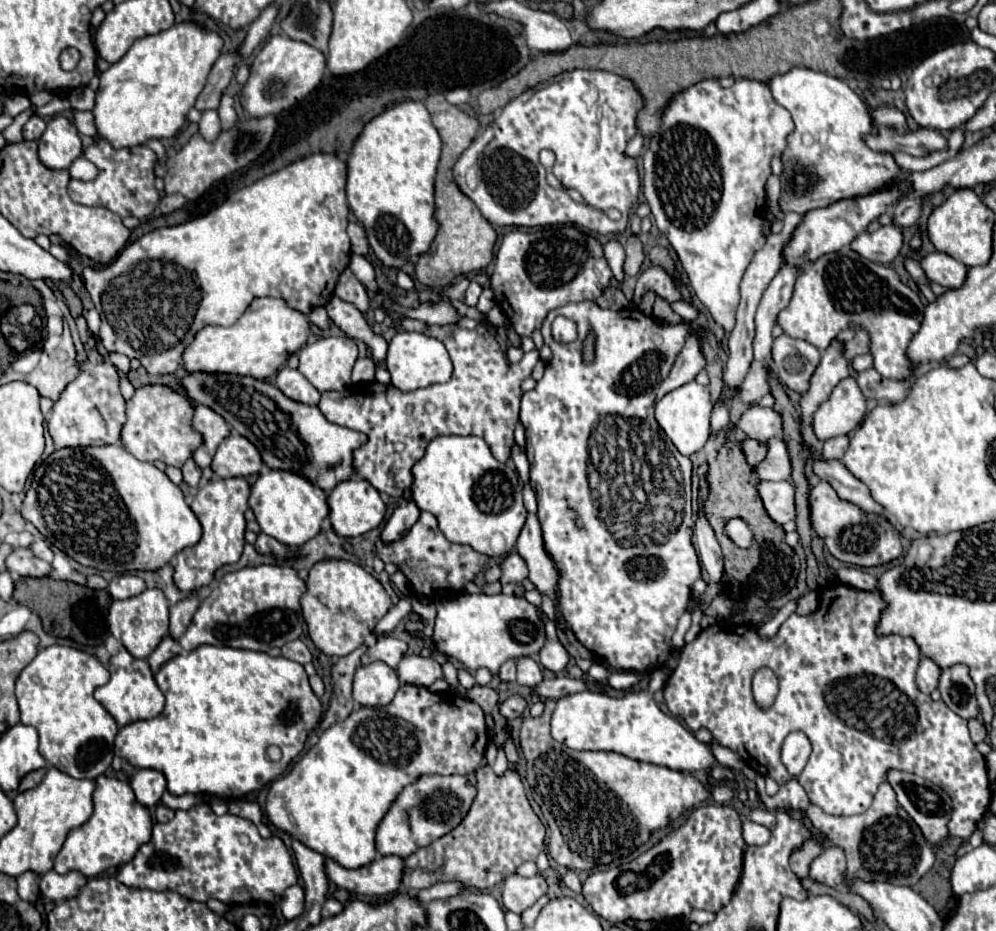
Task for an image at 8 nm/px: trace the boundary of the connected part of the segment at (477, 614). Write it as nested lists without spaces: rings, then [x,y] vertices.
[[[476,593],[476,595],[450,597],[450,599],[438,603],[438,615],[436,615],[436,623],[434,623],[432,641],[434,641],[434,645],[426,645],[422,649],[422,655],[424,657],[428,657],[434,651],[438,651],[446,659],[458,661],[470,673],[476,673],[478,669],[484,667],[492,675],[496,675],[498,669],[500,669],[500,665],[506,659],[538,653],[542,649],[542,645],[546,643],[546,633],[544,633],[544,621],[538,617],[538,609],[534,605],[530,605],[524,597],[502,595],[502,593],[498,593],[498,595],[482,595],[482,593]]]

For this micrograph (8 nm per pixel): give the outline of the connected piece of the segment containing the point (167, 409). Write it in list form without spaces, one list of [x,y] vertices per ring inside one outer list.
[[[142,385],[132,399],[126,401],[126,423],[120,441],[140,461],[160,459],[166,465],[182,467],[202,445],[202,435],[192,427],[192,415],[194,405],[186,395],[180,395],[166,385]]]

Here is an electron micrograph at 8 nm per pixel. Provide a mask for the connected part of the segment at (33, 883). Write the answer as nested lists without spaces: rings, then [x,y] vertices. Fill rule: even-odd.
[[[24,873],[18,877],[18,895],[28,901],[28,903],[36,903],[40,897],[40,889],[38,889],[38,881],[40,877],[36,873]]]

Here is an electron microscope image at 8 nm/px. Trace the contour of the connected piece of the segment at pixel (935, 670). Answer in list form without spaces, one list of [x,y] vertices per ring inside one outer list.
[[[928,657],[920,659],[918,671],[916,671],[916,685],[918,685],[918,689],[922,693],[928,693],[930,695],[938,687],[940,673],[942,673],[940,667],[932,659],[928,659]]]

